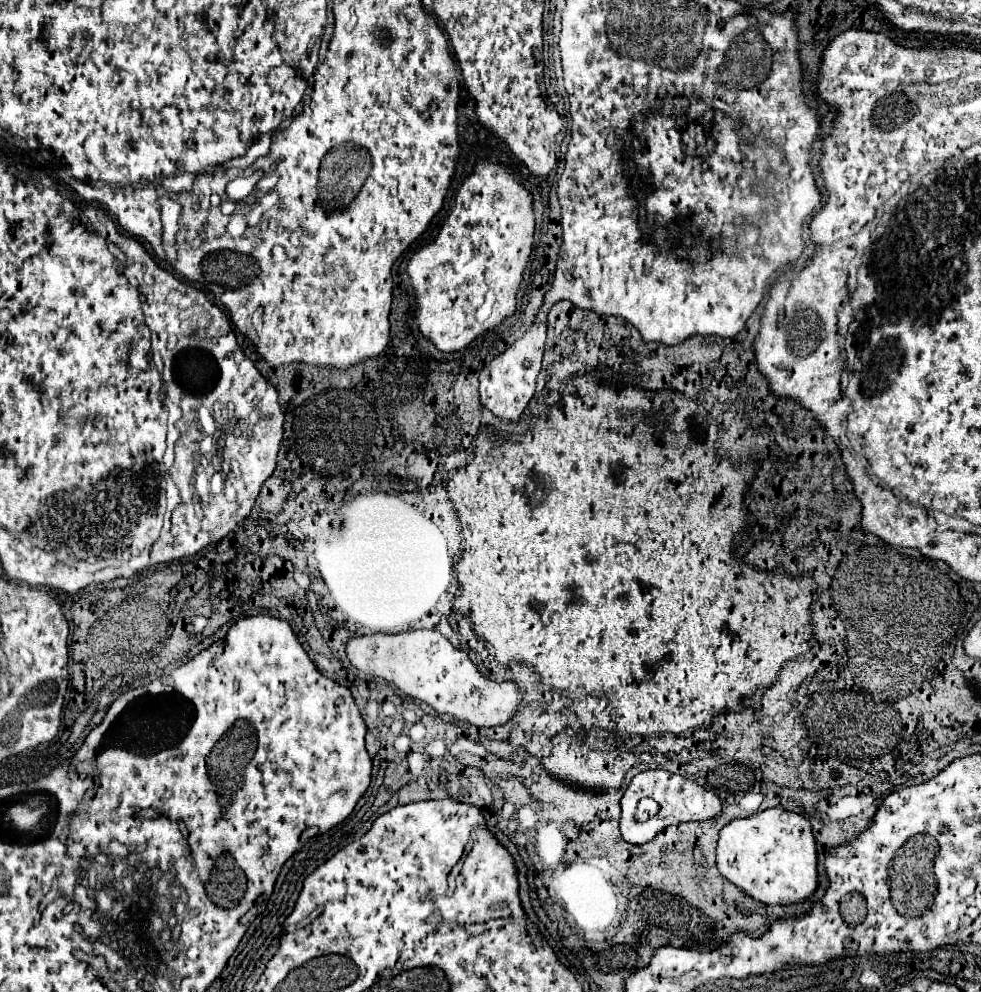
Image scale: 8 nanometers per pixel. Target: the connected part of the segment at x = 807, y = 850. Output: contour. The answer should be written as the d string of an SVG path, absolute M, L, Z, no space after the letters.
M769 808L749 818L739 818L719 832L719 872L739 886L749 898L765 906L793 906L809 900L817 886L817 842L809 820L783 808Z

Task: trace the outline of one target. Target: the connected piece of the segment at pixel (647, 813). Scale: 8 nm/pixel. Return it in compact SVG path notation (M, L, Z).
M643 798L641 802L639 802L639 806L637 806L637 820L647 820L647 818L651 818L651 816L655 816L659 812L659 806L657 806L657 802L655 800L651 800L651 798Z

